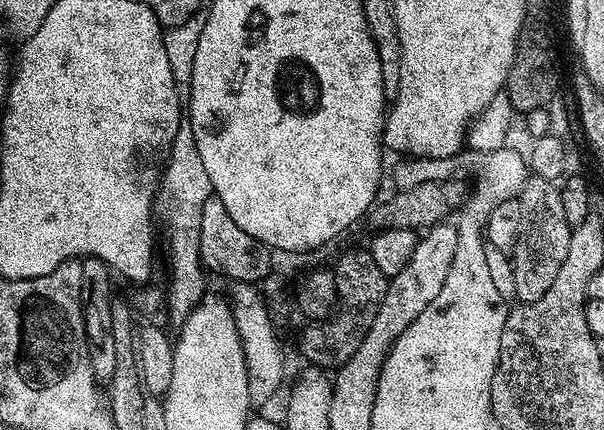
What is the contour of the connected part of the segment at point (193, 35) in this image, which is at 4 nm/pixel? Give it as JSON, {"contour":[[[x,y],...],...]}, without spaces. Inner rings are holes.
{"contour":[[[192,17],[176,27],[164,30],[165,53],[169,56],[169,69],[173,69],[173,77],[179,94],[179,128],[177,137],[171,146],[171,154],[161,171],[161,182],[153,204],[154,214],[164,223],[163,235],[167,238],[167,263],[171,266],[171,289],[165,295],[165,311],[171,314],[175,325],[193,313],[193,309],[208,294],[208,276],[205,274],[203,259],[199,256],[201,245],[201,213],[205,209],[205,201],[213,198],[209,172],[201,161],[201,153],[197,153],[197,141],[193,141],[193,125],[191,112],[191,78],[193,77],[193,57],[197,57],[197,41],[201,37],[203,19]]]}

